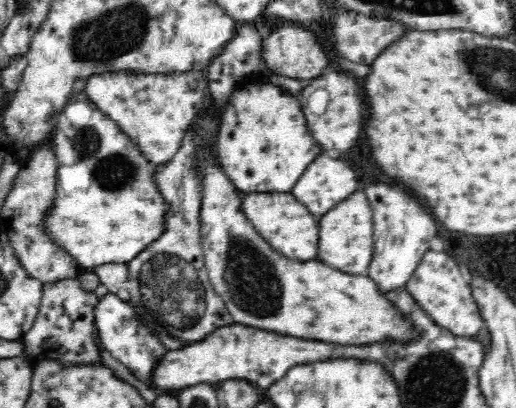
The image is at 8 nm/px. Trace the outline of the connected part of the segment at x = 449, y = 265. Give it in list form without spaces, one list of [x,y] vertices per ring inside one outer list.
[[[427,250],[419,265],[410,275],[406,288],[421,305],[421,309],[425,310],[425,313],[437,325],[453,331],[455,335],[475,336],[483,329],[483,317],[479,313],[474,296],[471,295],[471,288],[467,285],[467,281],[461,277],[459,265],[447,251],[435,253],[435,251]]]

